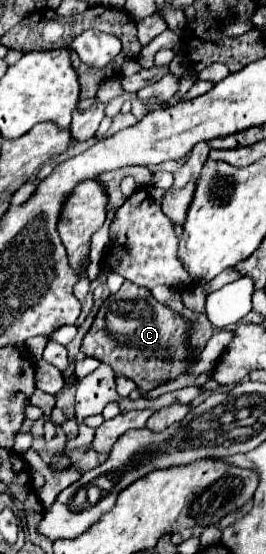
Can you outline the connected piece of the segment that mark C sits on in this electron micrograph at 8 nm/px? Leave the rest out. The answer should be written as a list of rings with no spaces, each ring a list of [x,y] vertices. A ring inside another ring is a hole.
[[[124,280],[122,288],[98,310],[80,350],[86,356],[108,364],[116,376],[134,380],[142,392],[150,392],[178,374],[190,372],[190,368],[198,362],[198,356],[194,356],[194,348],[190,346],[190,328],[192,322],[188,318],[162,306],[148,288]],[[114,316],[120,318],[114,320]]]

